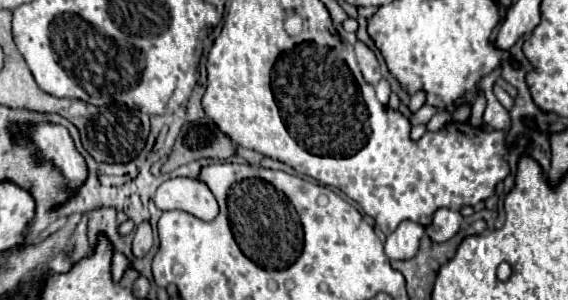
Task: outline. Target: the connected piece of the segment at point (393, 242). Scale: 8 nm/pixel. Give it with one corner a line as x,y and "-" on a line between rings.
403,220
395,232
391,232
385,240
385,254
391,260
409,260
417,254
419,240
425,234
425,228
421,224
415,224
411,220

